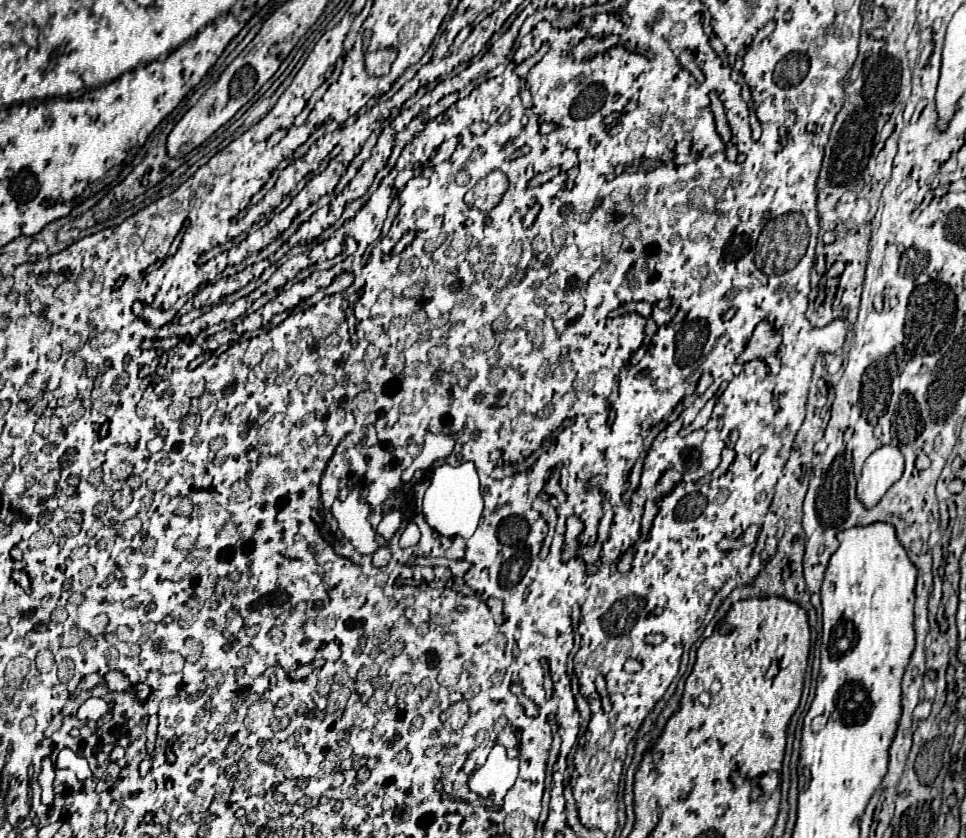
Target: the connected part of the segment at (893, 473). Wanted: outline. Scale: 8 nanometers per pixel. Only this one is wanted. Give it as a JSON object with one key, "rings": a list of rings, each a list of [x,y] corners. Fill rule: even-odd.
{"rings":[[[883,445],[877,451],[873,451],[865,461],[861,479],[857,483],[859,501],[863,501],[867,509],[877,505],[887,493],[887,489],[901,479],[903,469],[905,461],[899,447]]]}

